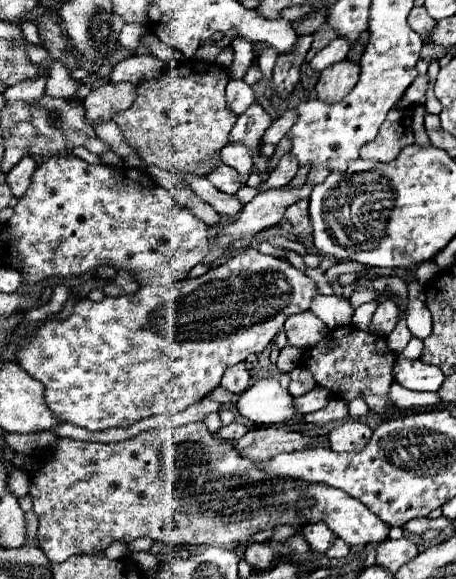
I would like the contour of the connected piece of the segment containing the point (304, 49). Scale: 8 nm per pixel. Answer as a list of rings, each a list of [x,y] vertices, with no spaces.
[[[302,35],[298,37],[298,45],[294,47],[294,51],[290,55],[280,55],[274,67],[274,95],[278,97],[288,97],[294,89],[294,85],[298,83],[300,77],[300,65],[308,53],[312,45],[312,37],[310,35]]]

